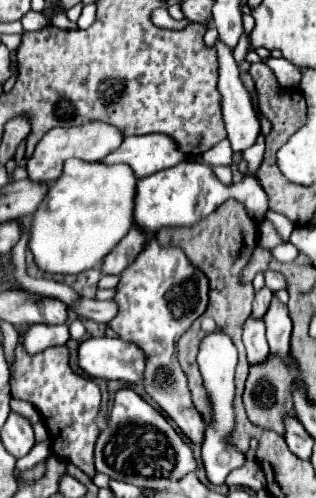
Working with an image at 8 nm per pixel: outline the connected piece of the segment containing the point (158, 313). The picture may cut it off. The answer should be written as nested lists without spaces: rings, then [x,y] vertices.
[[[151,238],[149,246],[143,248],[143,252],[137,256],[137,260],[129,268],[125,268],[125,272],[121,272],[121,282],[117,284],[117,294],[113,298],[119,304],[119,314],[117,314],[117,318],[111,320],[111,328],[119,334],[121,340],[133,342],[133,344],[137,344],[145,350],[145,356],[147,356],[145,382],[143,382],[145,392],[191,438],[191,442],[203,440],[205,422],[191,402],[191,394],[189,394],[189,388],[187,388],[185,374],[179,372],[175,344],[181,338],[181,334],[185,334],[185,330],[193,324],[193,320],[197,320],[205,312],[207,290],[209,290],[209,286],[207,286],[205,274],[201,270],[193,268],[179,248],[161,248],[157,244],[157,240]]]

